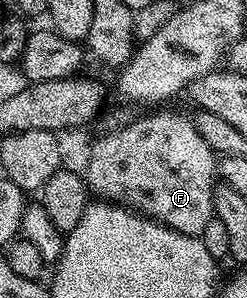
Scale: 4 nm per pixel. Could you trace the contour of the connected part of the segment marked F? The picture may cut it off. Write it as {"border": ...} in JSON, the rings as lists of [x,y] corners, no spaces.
{"border":[[[155,110],[144,120],[135,120],[124,128],[107,132],[91,148],[85,179],[92,197],[115,206],[130,208],[147,217],[148,221],[163,224],[187,237],[202,237],[205,226],[215,215],[213,198],[217,187],[217,155],[198,132],[194,119],[179,112]]]}

